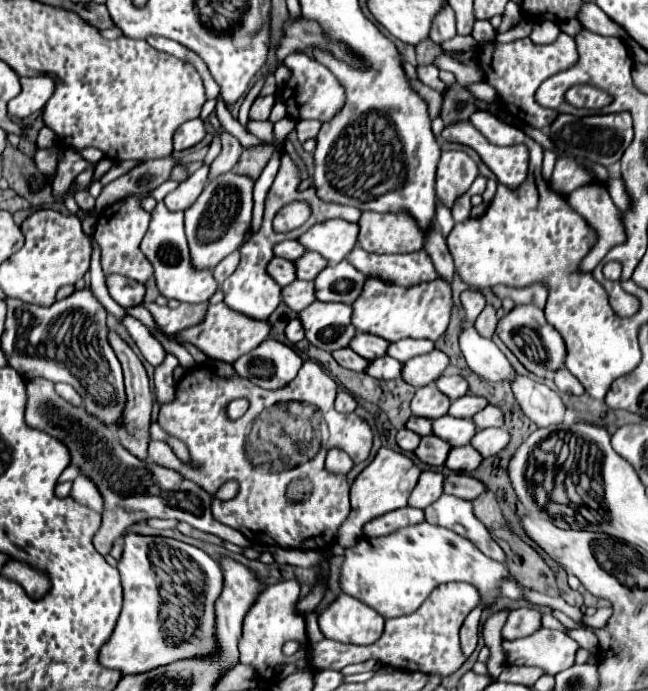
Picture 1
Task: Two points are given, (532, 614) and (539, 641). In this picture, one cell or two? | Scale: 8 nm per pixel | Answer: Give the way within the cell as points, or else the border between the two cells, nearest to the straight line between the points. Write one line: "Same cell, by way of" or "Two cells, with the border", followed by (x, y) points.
Two cells, with the border (503, 640), (515, 641), (516, 639), (527, 637), (528, 635), (535, 633), (542, 627)

